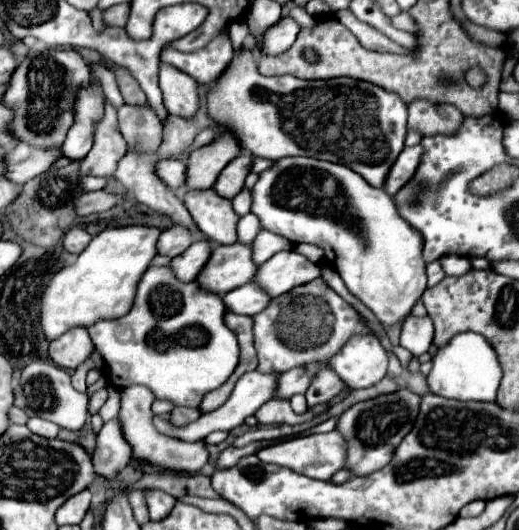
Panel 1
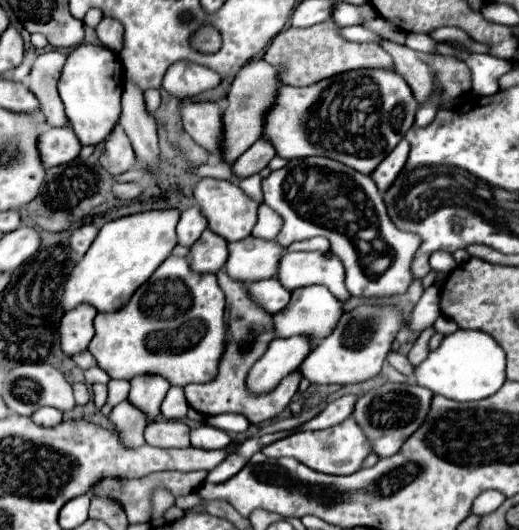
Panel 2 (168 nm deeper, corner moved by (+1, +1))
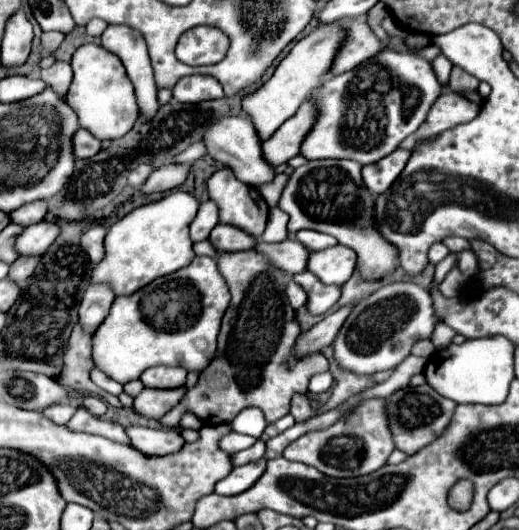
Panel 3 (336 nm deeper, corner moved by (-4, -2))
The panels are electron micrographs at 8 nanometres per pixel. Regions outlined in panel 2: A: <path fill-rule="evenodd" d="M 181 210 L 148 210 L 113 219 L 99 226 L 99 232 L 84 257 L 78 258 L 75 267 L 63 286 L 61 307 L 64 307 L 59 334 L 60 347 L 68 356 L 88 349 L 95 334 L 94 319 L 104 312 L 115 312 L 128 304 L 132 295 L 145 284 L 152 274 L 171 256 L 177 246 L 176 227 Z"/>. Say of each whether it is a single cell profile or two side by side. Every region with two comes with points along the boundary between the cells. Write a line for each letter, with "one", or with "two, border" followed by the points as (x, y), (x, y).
A: two, border (65, 312), (82, 302), (90, 303), (99, 312)

